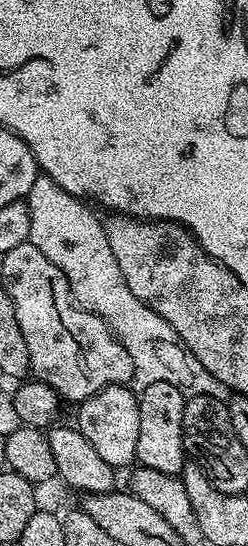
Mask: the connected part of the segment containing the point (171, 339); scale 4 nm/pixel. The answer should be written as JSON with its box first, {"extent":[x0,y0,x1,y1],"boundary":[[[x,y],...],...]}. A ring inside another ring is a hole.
{"extent":[25,174,229,401],"boundary":[[[40,174],[29,189],[25,198],[29,210],[30,244],[37,246],[53,266],[57,266],[65,274],[71,287],[71,297],[85,311],[99,316],[105,321],[111,332],[129,350],[129,358],[133,358],[133,381],[136,389],[153,386],[153,382],[169,382],[169,386],[177,386],[184,397],[208,396],[226,401],[229,389],[224,386],[188,348],[183,345],[177,330],[165,322],[129,290],[129,282],[125,282],[125,274],[121,274],[121,266],[117,266],[117,258],[113,258],[113,250],[109,246],[107,229],[90,212],[88,205],[78,196],[69,194],[53,182],[53,178]]]}

